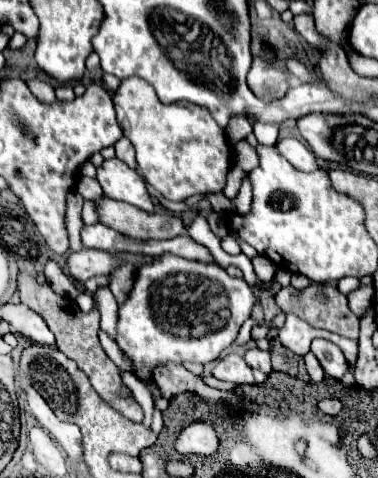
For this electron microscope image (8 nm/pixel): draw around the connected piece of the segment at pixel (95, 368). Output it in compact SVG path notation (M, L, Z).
M19 274L19 298L23 304L27 304L31 310L37 310L39 316L43 316L43 320L47 322L49 330L55 334L57 338L57 348L71 360L77 362L77 366L89 376L91 386L97 390L97 394L101 398L105 398L105 402L111 404L111 408L115 408L121 416L133 420L133 422L141 422L143 420L143 410L141 406L135 402L135 398L129 396L121 396L121 390L125 390L125 384L121 380L119 368L109 360L109 356L103 352L101 344L99 344L99 312L93 306L91 312L83 312L69 296L59 296L49 284L37 284L37 280L29 274Z

